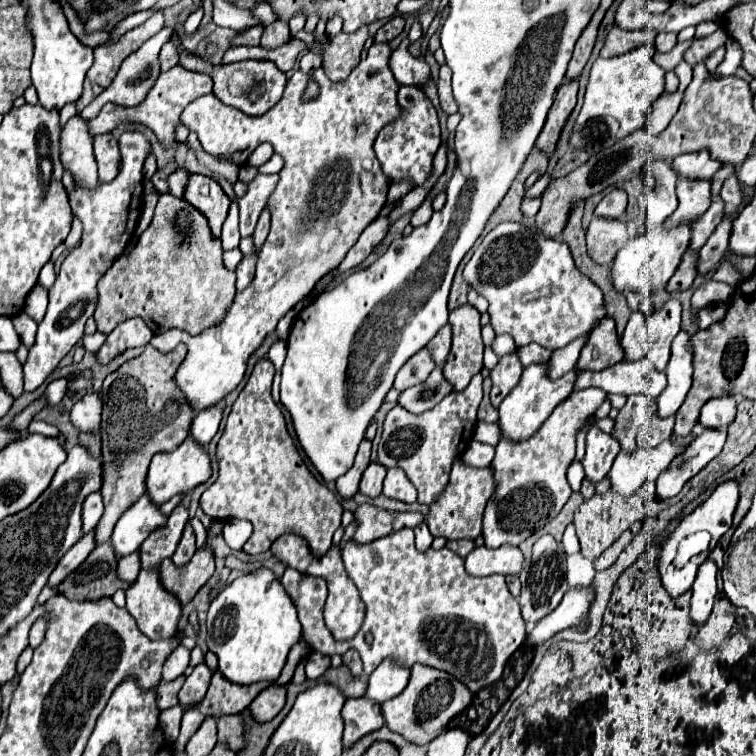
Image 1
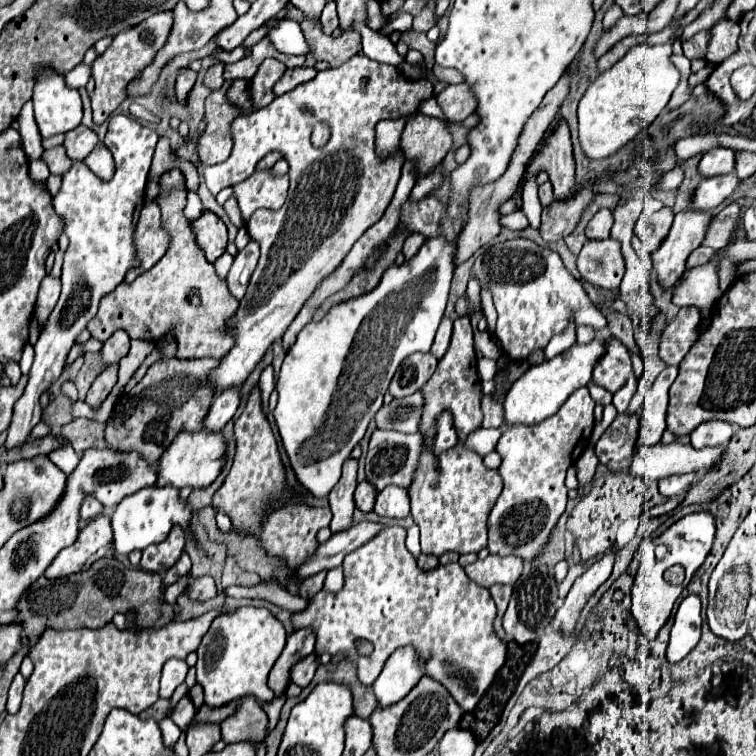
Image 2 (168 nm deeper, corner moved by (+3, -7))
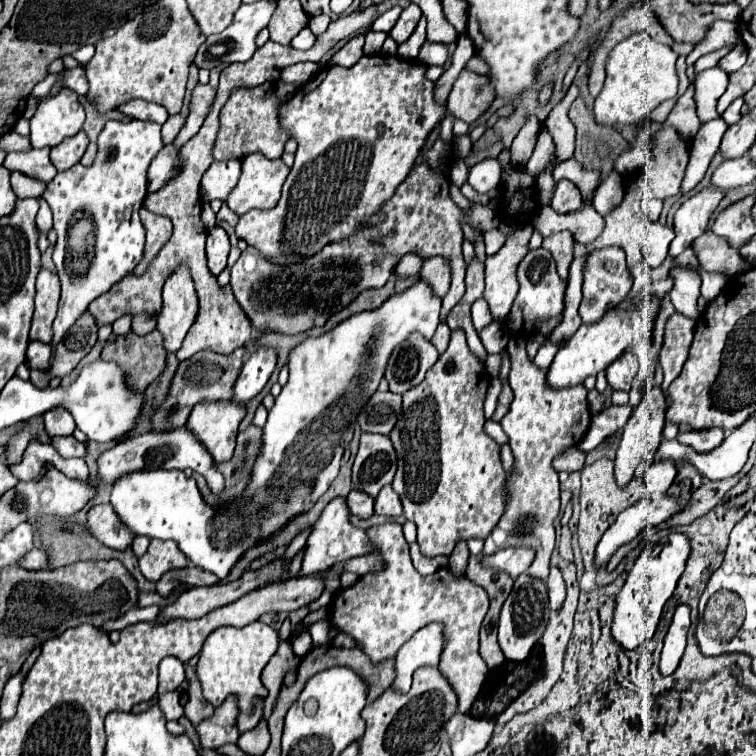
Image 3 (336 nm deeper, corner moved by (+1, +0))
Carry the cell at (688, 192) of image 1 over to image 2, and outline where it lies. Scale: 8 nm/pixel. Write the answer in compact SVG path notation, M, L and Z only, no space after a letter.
M728 173L722 177L710 177L700 181L700 185L692 191L692 199L688 209L692 211L710 211L714 207L718 207L728 195L732 195L732 191L738 185L738 177L736 173Z

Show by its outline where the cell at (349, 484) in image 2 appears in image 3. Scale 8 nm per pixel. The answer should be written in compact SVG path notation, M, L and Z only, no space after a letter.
M336 498L324 508L322 516L314 524L314 530L310 532L310 536L306 540L304 556L302 556L302 568L300 568L298 576L310 576L316 572L326 572L334 564L342 564L350 558L366 556L370 552L374 552L374 544L370 544L370 540L366 540L366 530L358 530L348 522L346 500Z

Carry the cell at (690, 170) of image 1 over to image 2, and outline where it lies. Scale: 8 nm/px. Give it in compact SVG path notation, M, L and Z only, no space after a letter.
M714 149L702 155L698 163L698 173L704 177L716 177L716 175L728 175L734 171L734 151L732 149Z

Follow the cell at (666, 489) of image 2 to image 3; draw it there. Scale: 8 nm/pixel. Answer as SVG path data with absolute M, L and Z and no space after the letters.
M652 462L646 472L644 472L644 484L646 484L646 490L648 494L652 496L660 496L664 494L672 482L676 478L676 468L670 464L670 462Z

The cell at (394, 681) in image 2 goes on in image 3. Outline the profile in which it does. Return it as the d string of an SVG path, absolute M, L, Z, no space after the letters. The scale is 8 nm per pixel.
M428 624L420 628L396 654L396 680L394 688L408 692L414 670L422 666L438 666L442 648L446 646L442 624Z

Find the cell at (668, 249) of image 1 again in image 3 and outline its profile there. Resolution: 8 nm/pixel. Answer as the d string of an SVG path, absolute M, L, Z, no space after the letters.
M708 186L700 190L696 196L688 198L674 214L674 240L670 244L670 256L678 256L686 250L698 236L706 232L712 212L718 208L726 190Z

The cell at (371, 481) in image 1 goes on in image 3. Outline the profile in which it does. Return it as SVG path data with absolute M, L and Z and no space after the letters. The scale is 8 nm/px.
M352 490L348 494L348 498L346 498L346 506L348 506L350 514L354 514L354 516L358 516L362 520L366 520L366 518L370 518L374 514L372 504L374 504L374 500L368 494L358 492L358 490Z

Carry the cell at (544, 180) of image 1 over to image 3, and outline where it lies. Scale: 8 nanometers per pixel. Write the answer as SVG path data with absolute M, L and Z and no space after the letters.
M546 168L544 172L540 172L538 174L538 178L536 178L536 184L540 186L540 190L538 190L538 196L542 198L540 202L544 204L548 204L550 202L550 198L552 198L552 190L554 190L554 178L552 178L552 168Z

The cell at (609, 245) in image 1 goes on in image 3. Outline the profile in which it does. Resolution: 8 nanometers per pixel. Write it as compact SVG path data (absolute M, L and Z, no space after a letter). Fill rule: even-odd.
M604 248L596 250L586 256L586 268L584 268L584 290L582 290L582 304L580 304L580 316L584 324L594 324L606 314L608 310L616 308L622 300L626 300L628 290L632 288L632 276L626 266L626 256L620 248ZM616 266L616 272L610 272L608 268Z

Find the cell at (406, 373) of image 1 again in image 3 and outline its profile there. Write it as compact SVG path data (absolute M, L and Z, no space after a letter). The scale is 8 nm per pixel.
M418 332L410 334L398 348L394 348L384 378L390 384L390 392L404 394L418 386L426 372L436 364L438 350Z

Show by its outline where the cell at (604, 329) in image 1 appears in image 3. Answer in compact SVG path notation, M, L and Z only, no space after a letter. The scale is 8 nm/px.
M626 352L624 356L620 356L606 370L606 378L612 390L626 390L626 392L630 390L636 374L638 374L638 358L632 352Z

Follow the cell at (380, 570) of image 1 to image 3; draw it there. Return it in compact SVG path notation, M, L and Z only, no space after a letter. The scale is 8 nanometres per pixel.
M390 522L374 526L368 530L368 536L376 544L376 552L384 558L386 568L378 574L362 576L354 586L336 594L330 606L334 626L364 644L364 652L374 662L380 662L396 656L400 646L412 638L416 630L432 622L442 622L446 648L438 668L458 696L458 712L466 714L488 674L488 666L478 654L478 632L488 610L488 594L466 578L454 578L448 568L442 568L432 576L418 574L410 560L408 542L402 536L402 524Z

